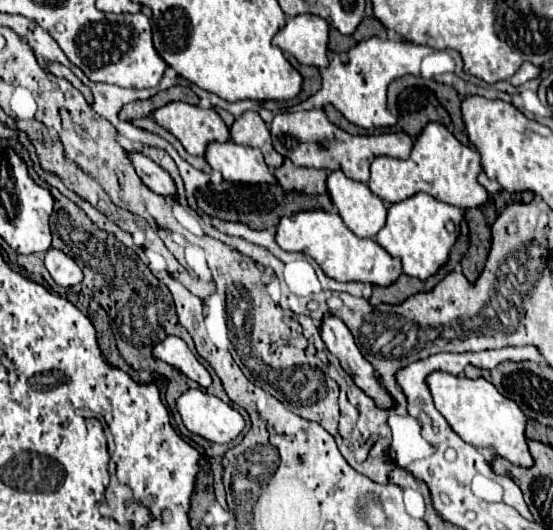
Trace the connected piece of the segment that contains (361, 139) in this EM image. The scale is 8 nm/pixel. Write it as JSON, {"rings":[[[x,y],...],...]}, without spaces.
{"rings":[[[300,110],[276,114],[270,126],[272,144],[278,154],[290,158],[296,166],[322,168],[322,170],[342,170],[348,178],[366,182],[370,172],[370,162],[378,156],[406,158],[412,150],[412,138],[406,132],[388,132],[376,136],[350,136],[342,128],[334,126],[324,110]]]}

